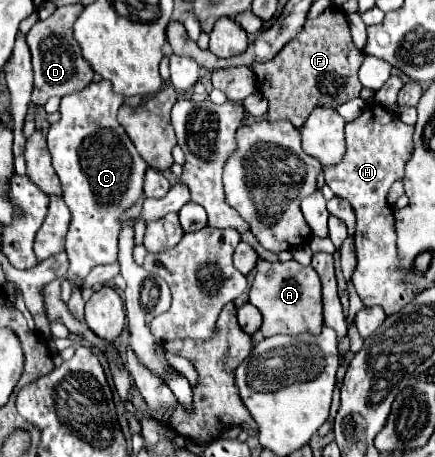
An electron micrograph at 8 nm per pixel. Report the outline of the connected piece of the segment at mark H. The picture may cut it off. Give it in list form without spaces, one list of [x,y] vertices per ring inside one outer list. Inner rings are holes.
[[[371,103],[365,107],[361,117],[345,125],[347,151],[339,165],[323,169],[325,181],[331,187],[323,187],[325,199],[341,197],[347,199],[357,215],[355,221],[355,251],[357,251],[357,269],[351,283],[367,307],[379,305],[387,315],[401,311],[415,295],[417,287],[405,281],[405,271],[397,257],[397,233],[393,209],[387,205],[389,187],[403,179],[403,169],[413,151],[413,127],[405,125],[397,115],[391,115],[385,107]]]

